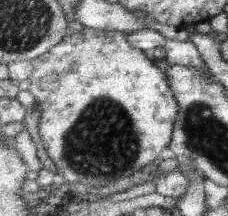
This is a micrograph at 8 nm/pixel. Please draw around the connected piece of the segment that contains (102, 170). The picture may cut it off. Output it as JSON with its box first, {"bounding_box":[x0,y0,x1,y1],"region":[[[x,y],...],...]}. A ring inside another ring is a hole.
{"bounding_box":[29,27,180,186],"region":[[[85,27],[82,31],[70,32],[57,46],[31,62],[33,73],[29,78],[31,82],[29,91],[35,98],[41,114],[38,122],[39,135],[49,159],[52,160],[58,173],[69,185],[108,186],[121,177],[133,178],[143,174],[144,166],[163,158],[169,153],[171,140],[173,140],[174,136],[174,127],[180,111],[177,97],[167,80],[166,71],[163,72],[159,66],[155,66],[155,62],[146,51],[135,48],[127,40],[127,35],[128,33],[125,32],[105,31]]]}

